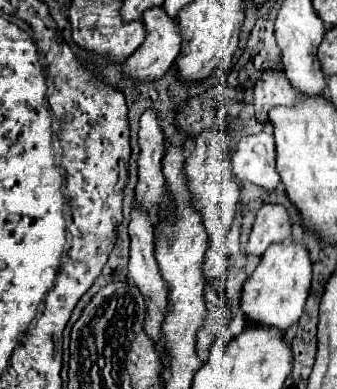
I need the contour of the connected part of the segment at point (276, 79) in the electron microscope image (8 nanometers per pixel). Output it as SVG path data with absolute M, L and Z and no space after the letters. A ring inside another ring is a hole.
M264 74L254 88L254 108L256 120L268 124L268 112L274 106L296 106L298 94L294 86L286 80L286 74Z

